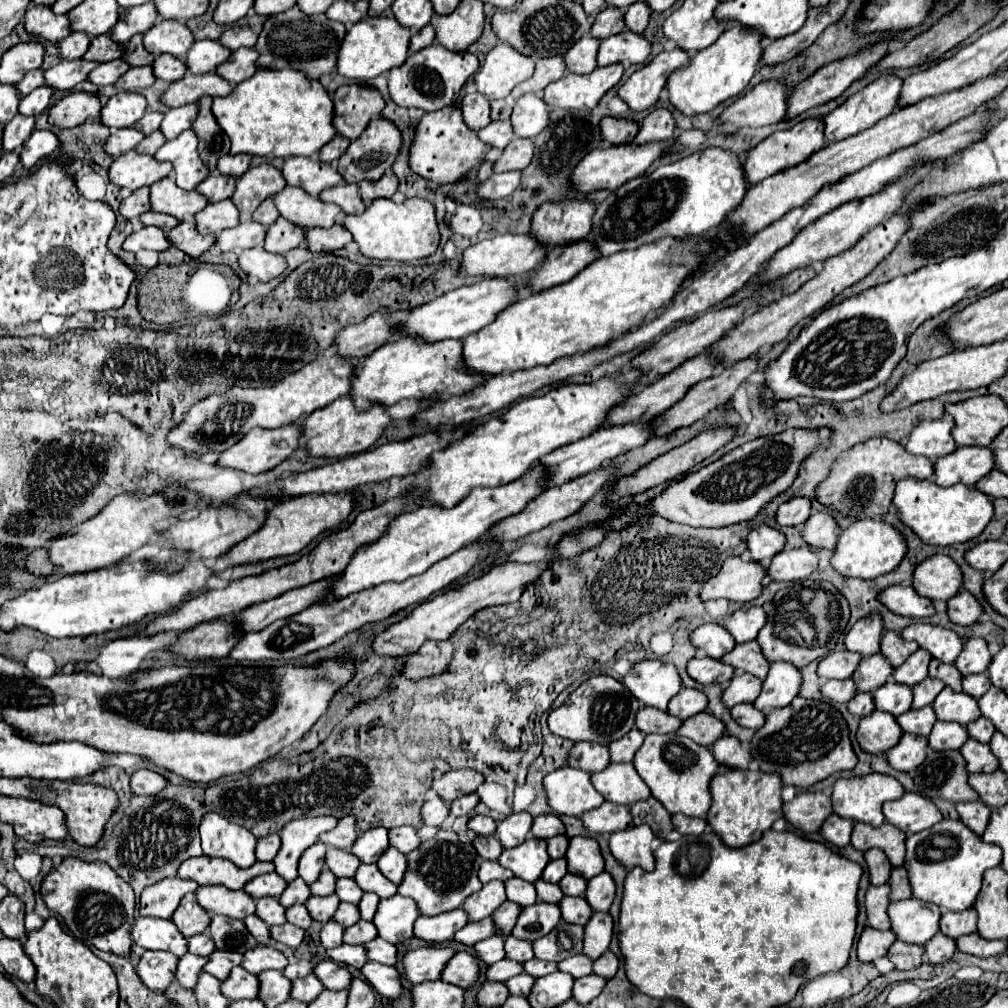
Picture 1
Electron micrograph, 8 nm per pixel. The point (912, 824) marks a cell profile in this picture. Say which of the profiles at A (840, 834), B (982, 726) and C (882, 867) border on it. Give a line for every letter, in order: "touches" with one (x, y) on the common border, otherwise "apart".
A: apart
B: apart
C: apart

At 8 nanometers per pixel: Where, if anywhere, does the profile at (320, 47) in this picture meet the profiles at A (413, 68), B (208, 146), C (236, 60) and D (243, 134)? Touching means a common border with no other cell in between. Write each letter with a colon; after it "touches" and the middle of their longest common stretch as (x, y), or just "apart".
A: apart
B: apart
C: touches (257, 57)
D: touches (290, 69)

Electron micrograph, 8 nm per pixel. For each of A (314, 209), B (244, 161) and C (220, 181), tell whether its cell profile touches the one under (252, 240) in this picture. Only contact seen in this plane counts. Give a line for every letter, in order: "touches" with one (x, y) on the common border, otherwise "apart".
A: apart
B: apart
C: apart

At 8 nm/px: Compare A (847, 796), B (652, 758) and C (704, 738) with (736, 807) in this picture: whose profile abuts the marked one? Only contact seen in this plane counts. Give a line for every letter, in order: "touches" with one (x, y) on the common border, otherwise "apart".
A: apart
B: touches (710, 794)
C: apart

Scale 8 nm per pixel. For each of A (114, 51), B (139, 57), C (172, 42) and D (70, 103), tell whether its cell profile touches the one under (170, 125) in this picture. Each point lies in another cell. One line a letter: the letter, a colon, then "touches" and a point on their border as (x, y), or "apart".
A: apart
B: apart
C: apart
D: apart

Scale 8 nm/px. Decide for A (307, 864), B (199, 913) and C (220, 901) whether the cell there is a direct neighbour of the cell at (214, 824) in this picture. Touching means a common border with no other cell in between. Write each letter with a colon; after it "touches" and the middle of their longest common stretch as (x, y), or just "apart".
A: apart
B: apart
C: apart

